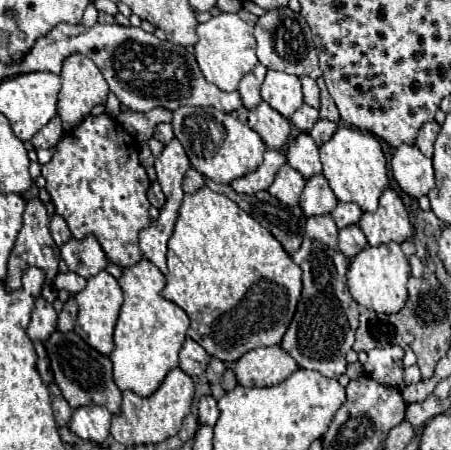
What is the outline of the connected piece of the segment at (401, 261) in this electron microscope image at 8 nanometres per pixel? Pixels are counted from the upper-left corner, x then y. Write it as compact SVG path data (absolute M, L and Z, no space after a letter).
M387 242L381 246L367 246L355 258L351 258L347 270L347 286L351 296L365 308L393 314L399 312L407 300L407 278L409 278L409 260L403 254L397 242Z

